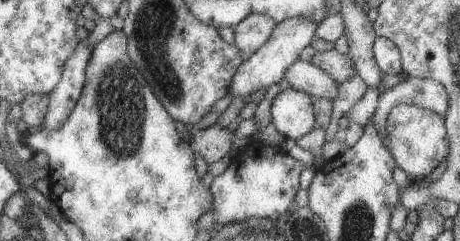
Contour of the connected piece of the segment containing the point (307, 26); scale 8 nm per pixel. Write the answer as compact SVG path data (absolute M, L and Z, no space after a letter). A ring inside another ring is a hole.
M307 16L282 19L277 22L273 26L269 39L237 66L227 94L231 99L241 97L247 101L249 94L256 89L267 89L270 85L277 84L282 79L284 71L298 58L300 51L315 37L316 27L317 24Z

